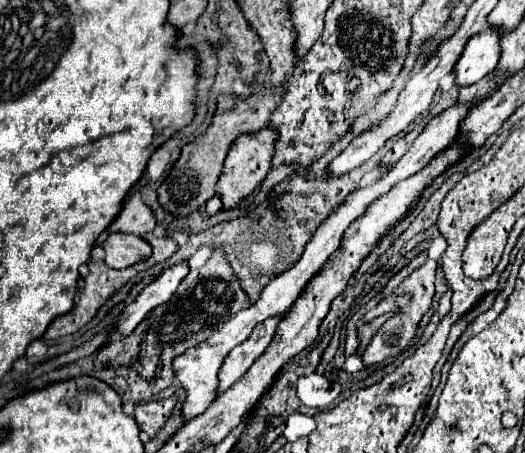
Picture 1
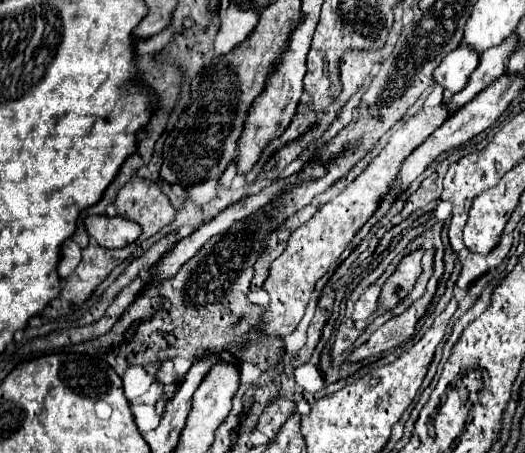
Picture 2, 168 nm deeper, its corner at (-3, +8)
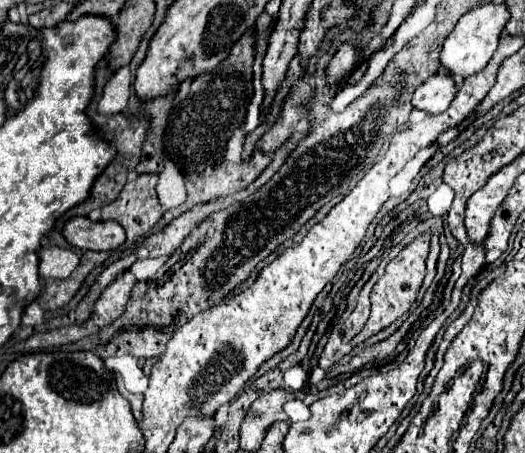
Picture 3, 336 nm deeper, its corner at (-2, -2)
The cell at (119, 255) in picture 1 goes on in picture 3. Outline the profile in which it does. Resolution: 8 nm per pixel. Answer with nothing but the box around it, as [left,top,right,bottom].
[62,217,124,251]

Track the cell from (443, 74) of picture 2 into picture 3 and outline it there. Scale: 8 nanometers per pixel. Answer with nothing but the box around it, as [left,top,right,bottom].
[412,73,456,115]

